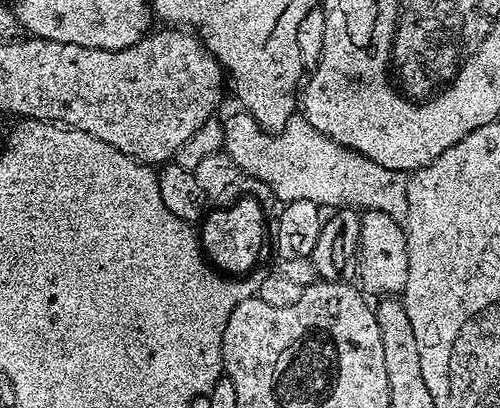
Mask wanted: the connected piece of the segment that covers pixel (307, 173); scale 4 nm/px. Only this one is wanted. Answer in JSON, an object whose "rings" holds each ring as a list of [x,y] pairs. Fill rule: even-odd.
{"rings":[[[235,109],[228,119],[222,120],[223,125],[223,150],[234,155],[239,162],[239,168],[244,176],[255,179],[267,179],[273,194],[279,198],[280,204],[292,203],[293,201],[313,201],[323,209],[338,209],[367,203],[370,210],[384,211],[393,221],[406,224],[409,205],[409,193],[407,192],[408,176],[402,171],[385,169],[385,165],[377,165],[369,157],[357,153],[352,147],[342,147],[337,141],[322,135],[313,125],[309,125],[302,114],[292,115],[281,131],[268,133],[253,116],[245,110]]]}

